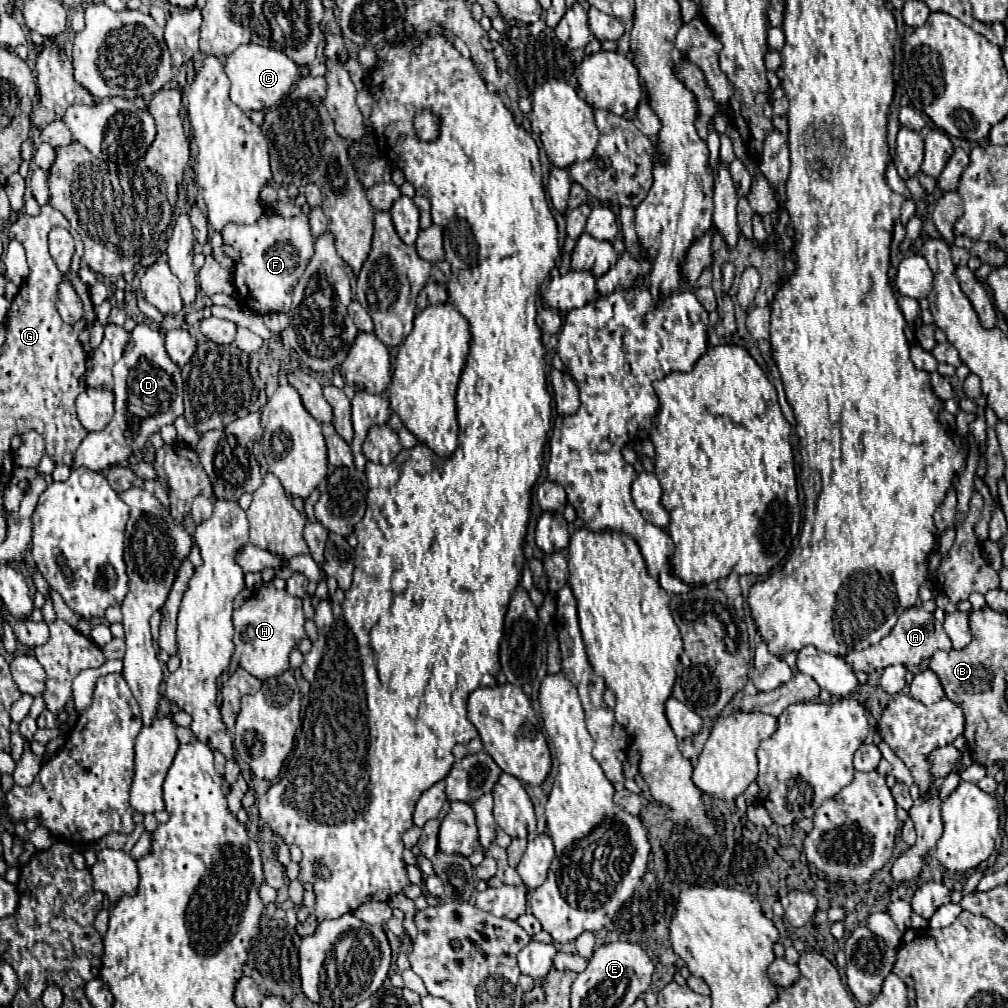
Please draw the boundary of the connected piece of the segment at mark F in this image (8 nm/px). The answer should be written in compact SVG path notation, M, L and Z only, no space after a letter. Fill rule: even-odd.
M266 208L256 224L226 224L222 238L224 244L230 244L240 254L232 272L238 302L258 314L268 314L274 310L290 312L292 290L314 254L314 240L306 214L286 218Z

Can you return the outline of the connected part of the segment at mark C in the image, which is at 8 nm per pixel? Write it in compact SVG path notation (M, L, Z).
M244 44L226 60L226 76L230 78L230 100L244 112L264 110L282 100L288 90L300 80L300 68L284 52L256 44Z

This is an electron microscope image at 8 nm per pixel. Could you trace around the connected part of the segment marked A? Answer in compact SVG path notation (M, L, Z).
M908 608L906 612L902 612L902 616L898 618L896 626L892 628L892 632L882 638L876 646L870 646L866 650L860 652L850 652L846 656L846 662L852 664L854 662L854 670L856 672L868 672L872 674L874 670L882 670L886 666L892 664L904 664L904 666L918 666L922 664L922 660L928 660L936 650L952 650L952 642L946 636L942 624L938 620L934 620L934 616L922 608Z

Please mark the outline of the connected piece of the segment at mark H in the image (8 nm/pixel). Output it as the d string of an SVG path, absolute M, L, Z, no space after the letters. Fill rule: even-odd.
M264 584L252 598L248 598L232 614L234 620L234 658L252 676L266 680L280 676L290 668L288 656L292 648L306 636L302 612L302 600L290 596L286 590L276 590L272 584Z

